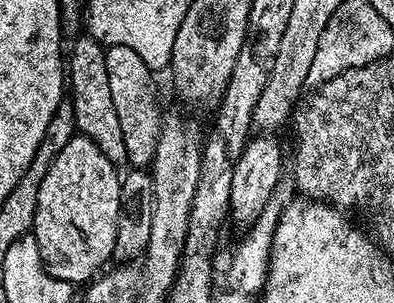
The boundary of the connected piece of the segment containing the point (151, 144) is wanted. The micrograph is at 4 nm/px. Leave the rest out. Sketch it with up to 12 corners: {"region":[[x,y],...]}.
{"region":[[106,48],[127,161],[149,169],[164,111],[140,54]]}

